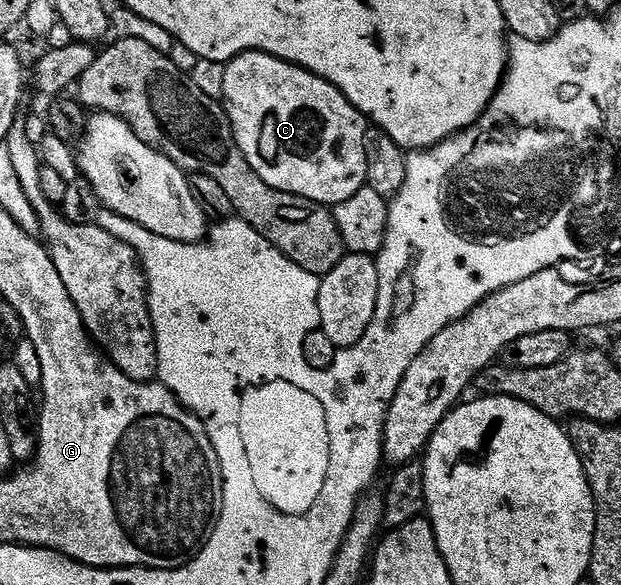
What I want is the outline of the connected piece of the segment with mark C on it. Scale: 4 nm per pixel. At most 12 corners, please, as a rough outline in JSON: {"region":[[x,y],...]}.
{"region":[[266,53],[221,101],[263,183],[326,207],[366,188],[367,119]]}

